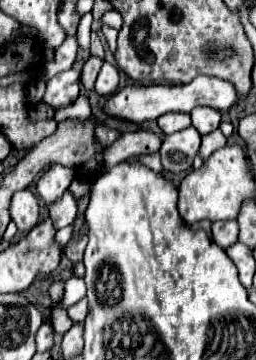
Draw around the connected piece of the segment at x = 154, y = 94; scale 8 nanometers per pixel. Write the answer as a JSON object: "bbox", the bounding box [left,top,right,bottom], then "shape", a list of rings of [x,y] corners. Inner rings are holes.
{"bbox":[103,76,237,124],"shape":[[[197,76],[189,84],[151,84],[151,86],[125,86],[119,92],[111,94],[105,104],[103,112],[111,118],[119,118],[123,122],[135,122],[143,124],[147,120],[157,120],[165,112],[191,112],[195,106],[209,106],[215,110],[227,110],[229,106],[237,104],[237,94],[235,88],[221,80],[221,78],[211,78],[211,76]]]}

